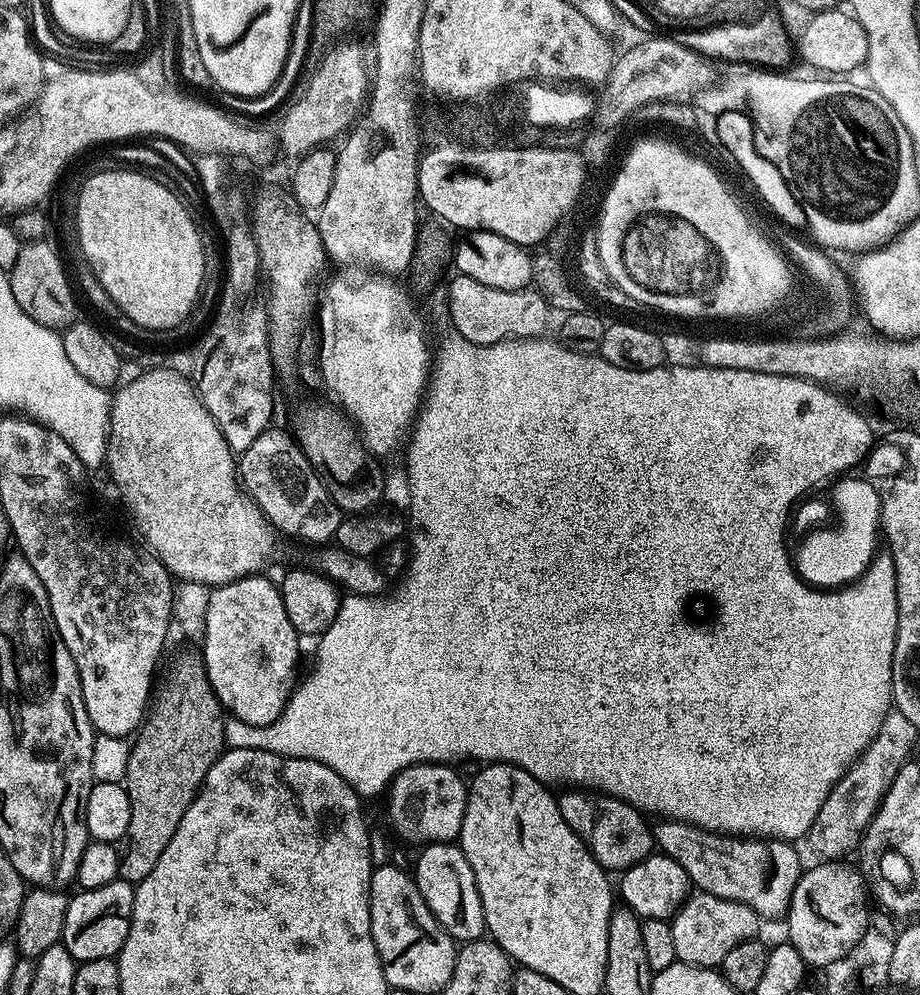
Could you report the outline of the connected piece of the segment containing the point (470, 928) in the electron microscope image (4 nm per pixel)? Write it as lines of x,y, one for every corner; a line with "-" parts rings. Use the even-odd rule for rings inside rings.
428,842
423,845
416,860
414,879
426,906
449,936
457,942
481,939
485,935
484,911
478,886
474,882
474,870
466,862
466,854
456,842

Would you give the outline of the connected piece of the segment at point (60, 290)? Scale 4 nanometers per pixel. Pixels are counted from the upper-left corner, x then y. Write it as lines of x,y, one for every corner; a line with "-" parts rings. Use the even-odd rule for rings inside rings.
47,239
28,242
18,254
18,262
14,262
12,271
8,273
10,290
14,290
14,298
18,306
34,320
46,328
63,330
77,319
76,298
73,281
69,273
64,273
64,264
60,256
48,245

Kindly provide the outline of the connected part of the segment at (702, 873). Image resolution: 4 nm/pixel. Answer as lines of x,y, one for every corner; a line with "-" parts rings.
679,822
657,823
654,840
663,855
674,858
686,870
699,891
750,906
765,921
787,917
802,871
800,856
789,841
737,838

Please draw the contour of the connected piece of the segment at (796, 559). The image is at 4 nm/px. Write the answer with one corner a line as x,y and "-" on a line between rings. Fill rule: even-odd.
844,476
840,479
837,479
833,484
835,484
832,494
830,498
828,497
830,508
833,514
833,517
836,516
836,528
832,529
830,533
826,534
825,527
818,527
815,529
815,532
807,533
805,536
807,536
798,546
796,552
793,551
792,554
792,561
793,561
793,567
796,569
797,576
801,580
803,580
805,583
810,584
812,587
819,587
819,588
837,588
837,587
843,587
845,584
853,582
853,580
856,580
857,577
862,575
865,571
865,569
868,568
869,562
872,560
873,556
876,553
877,546
876,545
876,536
878,540
878,535
880,532
879,527
879,520
880,520
880,493
879,489
873,484
873,486
866,480
862,480
860,478
854,478
855,476

